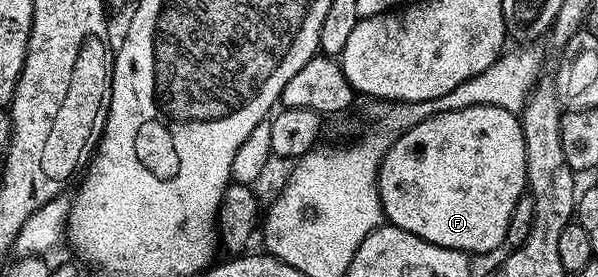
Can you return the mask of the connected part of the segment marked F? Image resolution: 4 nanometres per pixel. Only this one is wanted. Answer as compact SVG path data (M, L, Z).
M467 106L450 112L436 112L434 116L428 116L423 122L419 122L411 130L404 132L387 150L387 154L381 163L381 169L377 175L377 189L381 199L381 211L388 223L399 226L435 246L447 246L460 252L476 254L476 252L493 252L497 247L505 244L507 226L511 222L511 214L515 210L515 202L519 202L521 196L526 195L527 185L527 150L521 122L516 112L499 110L499 106Z

